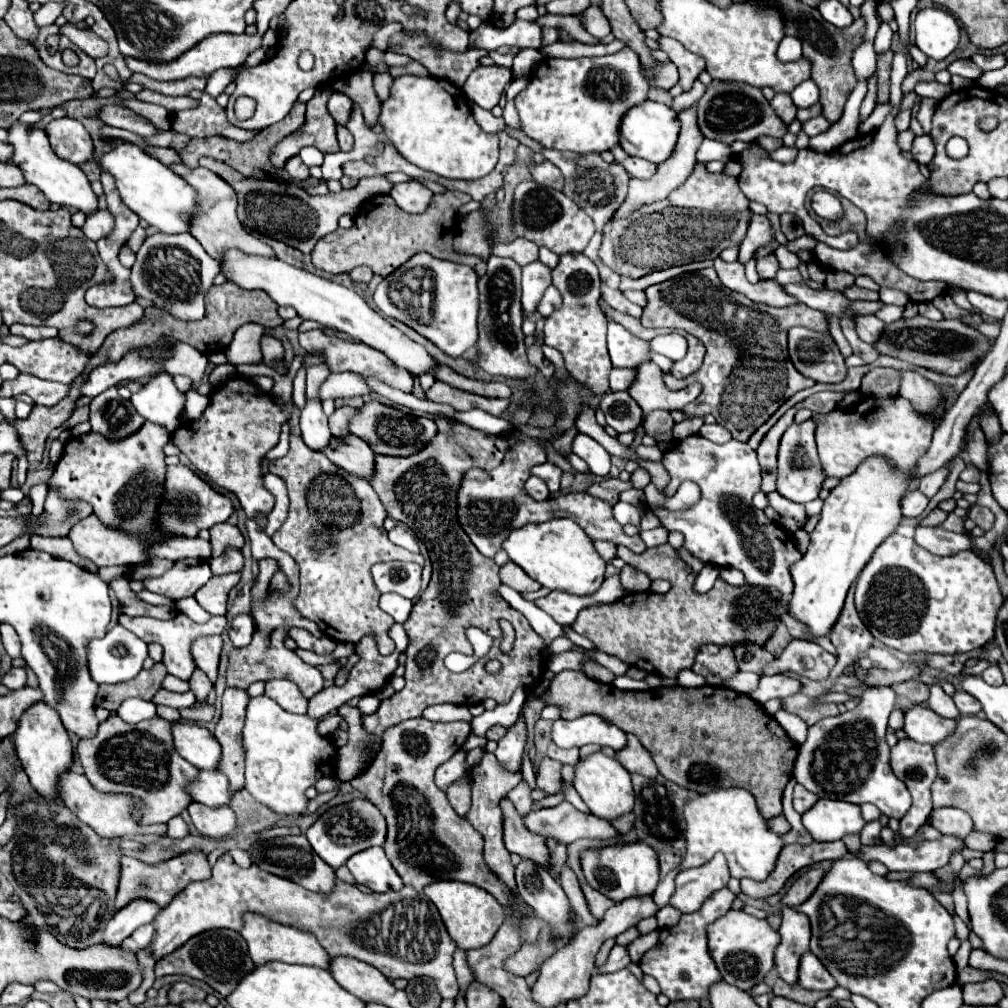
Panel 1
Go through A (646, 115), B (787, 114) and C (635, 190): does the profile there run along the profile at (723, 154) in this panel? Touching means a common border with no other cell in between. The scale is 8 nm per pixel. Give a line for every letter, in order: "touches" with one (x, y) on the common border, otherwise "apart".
A: apart
B: apart
C: touches (698, 150)

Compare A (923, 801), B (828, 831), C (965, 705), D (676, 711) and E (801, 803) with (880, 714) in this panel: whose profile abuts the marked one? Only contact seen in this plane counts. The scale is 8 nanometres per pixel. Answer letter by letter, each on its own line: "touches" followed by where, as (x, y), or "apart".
A: touches (901, 782)
B: touches (841, 800)
C: apart
D: touches (794, 762)
E: touches (808, 790)

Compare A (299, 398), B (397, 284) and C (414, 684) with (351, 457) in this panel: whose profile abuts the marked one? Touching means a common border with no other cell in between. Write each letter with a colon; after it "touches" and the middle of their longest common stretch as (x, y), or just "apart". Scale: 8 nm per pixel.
A: apart
B: apart
C: touches (375, 467)

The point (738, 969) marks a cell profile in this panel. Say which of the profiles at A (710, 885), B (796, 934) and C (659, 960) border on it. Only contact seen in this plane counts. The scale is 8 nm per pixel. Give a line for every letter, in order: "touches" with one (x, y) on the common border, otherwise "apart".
A: apart
B: touches (774, 950)
C: touches (707, 945)

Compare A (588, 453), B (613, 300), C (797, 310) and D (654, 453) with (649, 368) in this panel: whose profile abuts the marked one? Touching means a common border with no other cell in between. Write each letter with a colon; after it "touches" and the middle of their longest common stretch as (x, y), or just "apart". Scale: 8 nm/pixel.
A: apart
B: apart
C: touches (683, 387)
D: apart

